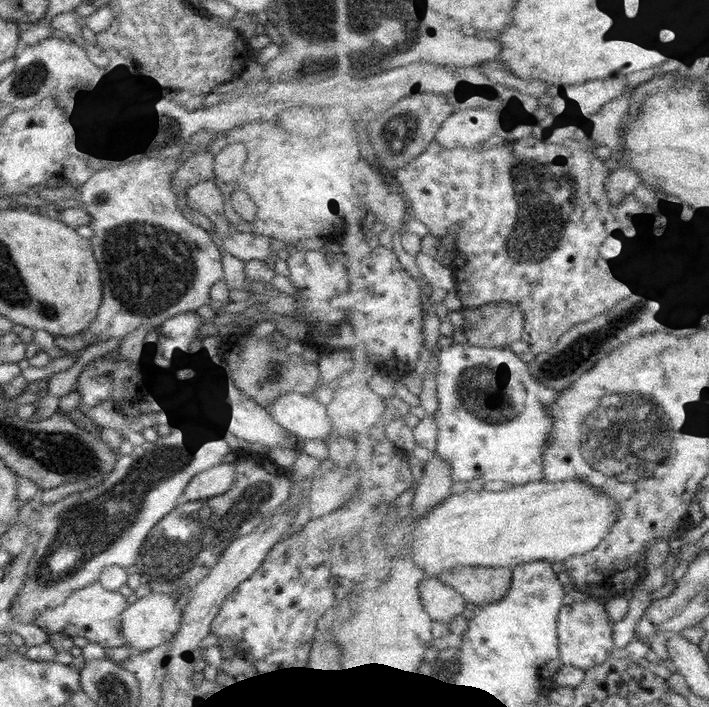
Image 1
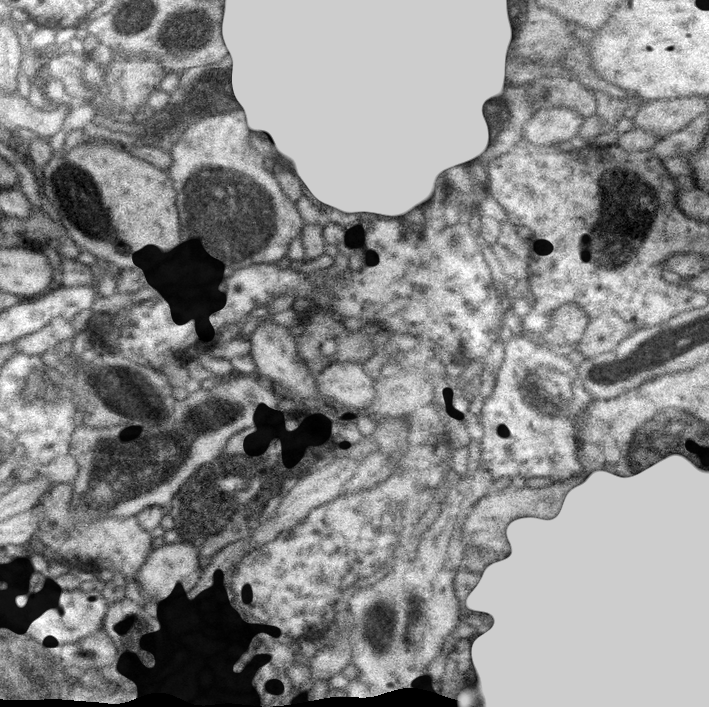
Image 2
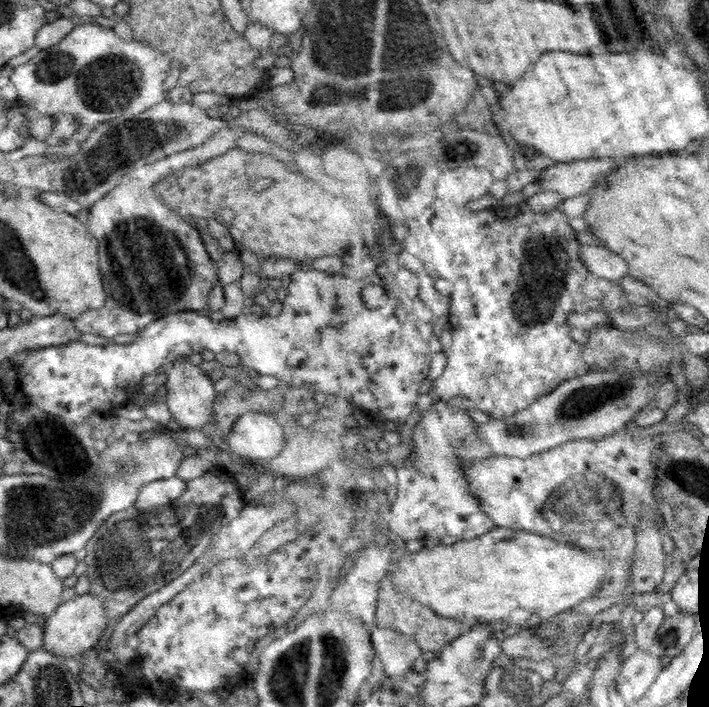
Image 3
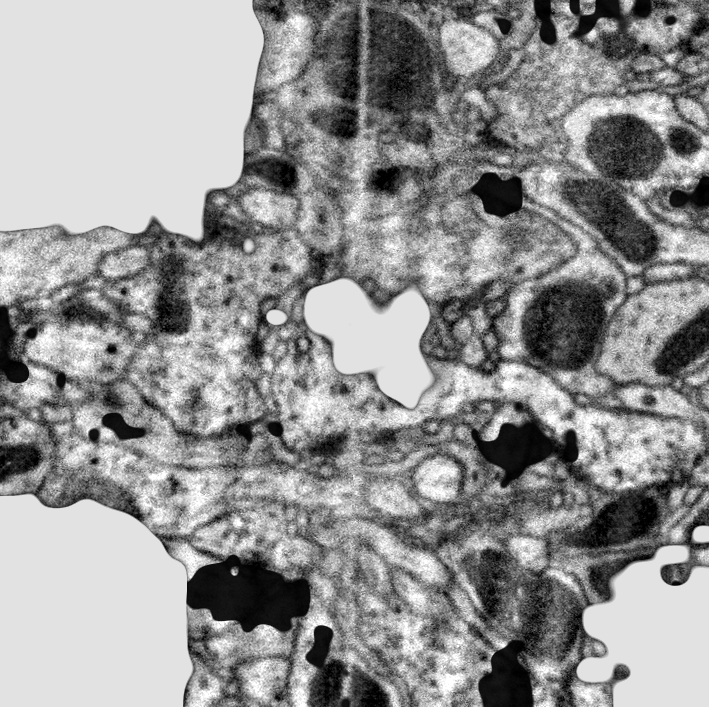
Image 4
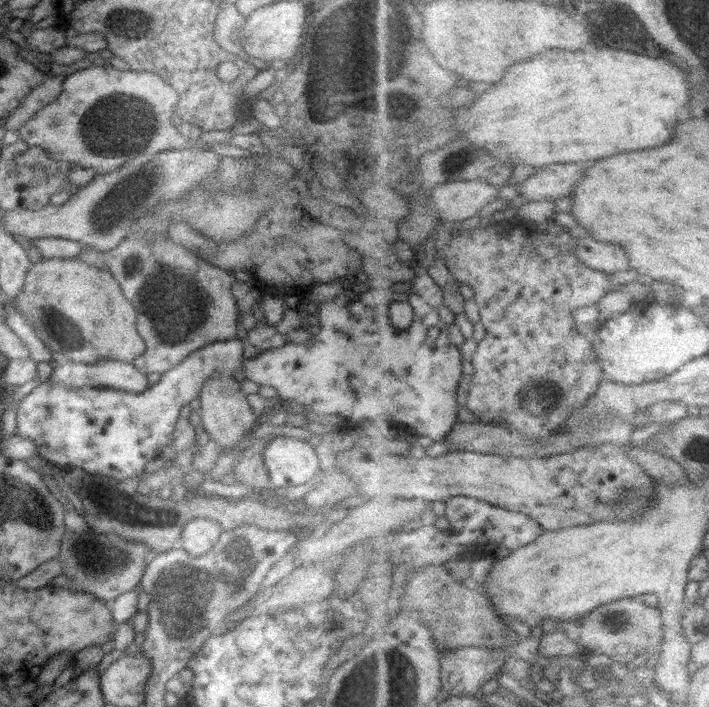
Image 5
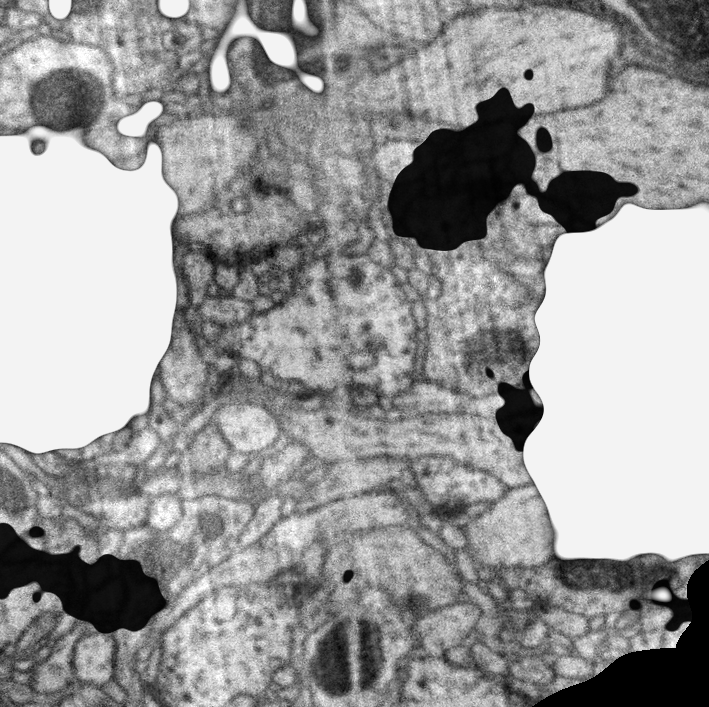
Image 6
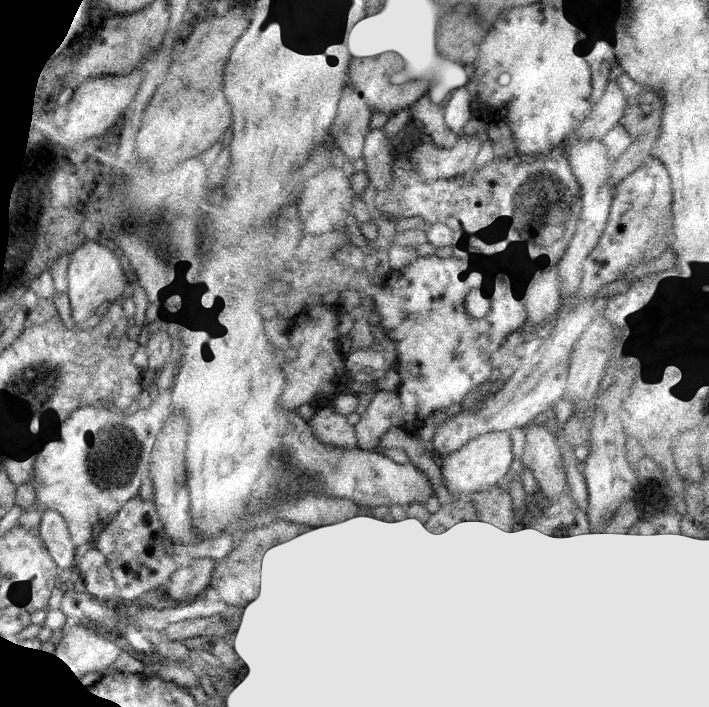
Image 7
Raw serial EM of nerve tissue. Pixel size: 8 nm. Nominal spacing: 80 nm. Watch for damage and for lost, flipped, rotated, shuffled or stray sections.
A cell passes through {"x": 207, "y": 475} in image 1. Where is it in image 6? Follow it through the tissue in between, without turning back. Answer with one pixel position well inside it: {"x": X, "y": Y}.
{"x": 166, "y": 511}

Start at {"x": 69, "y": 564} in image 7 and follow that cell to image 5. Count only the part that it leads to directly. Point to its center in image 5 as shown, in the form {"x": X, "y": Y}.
{"x": 49, "y": 89}

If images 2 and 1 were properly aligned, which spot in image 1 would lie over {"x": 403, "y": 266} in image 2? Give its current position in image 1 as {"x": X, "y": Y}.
{"x": 329, "y": 292}

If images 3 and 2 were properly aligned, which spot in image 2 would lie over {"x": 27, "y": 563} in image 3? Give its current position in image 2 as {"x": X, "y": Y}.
{"x": 111, "y": 515}

